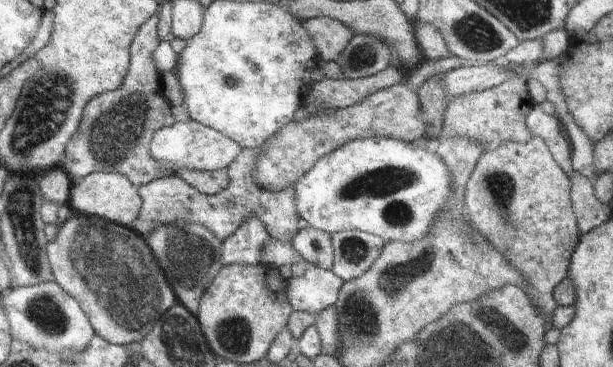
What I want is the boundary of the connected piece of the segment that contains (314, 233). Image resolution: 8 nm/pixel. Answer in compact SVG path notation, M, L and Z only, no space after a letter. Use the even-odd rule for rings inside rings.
M309 225L299 230L290 241L293 249L309 264L331 270L334 249L331 234Z

